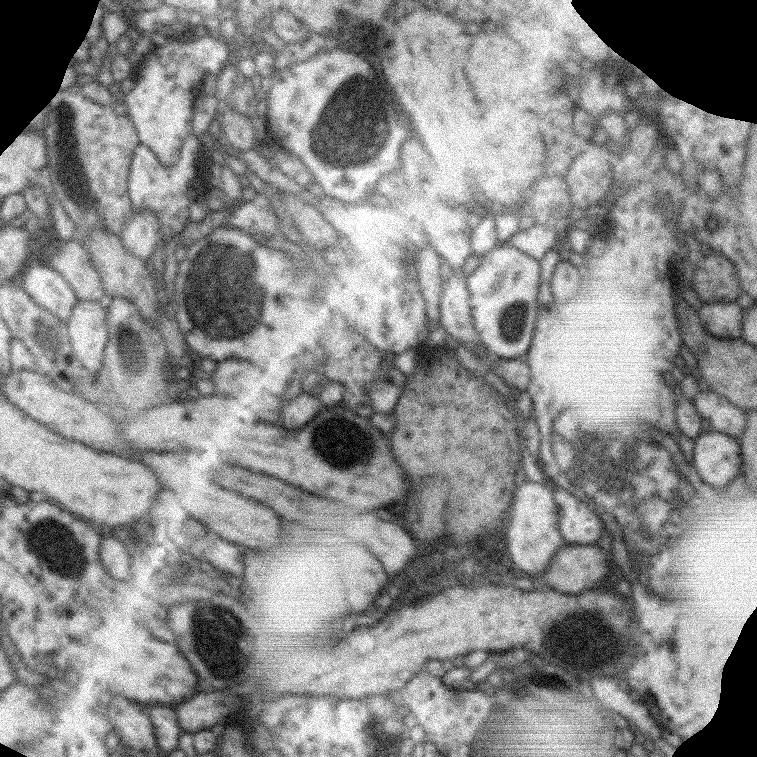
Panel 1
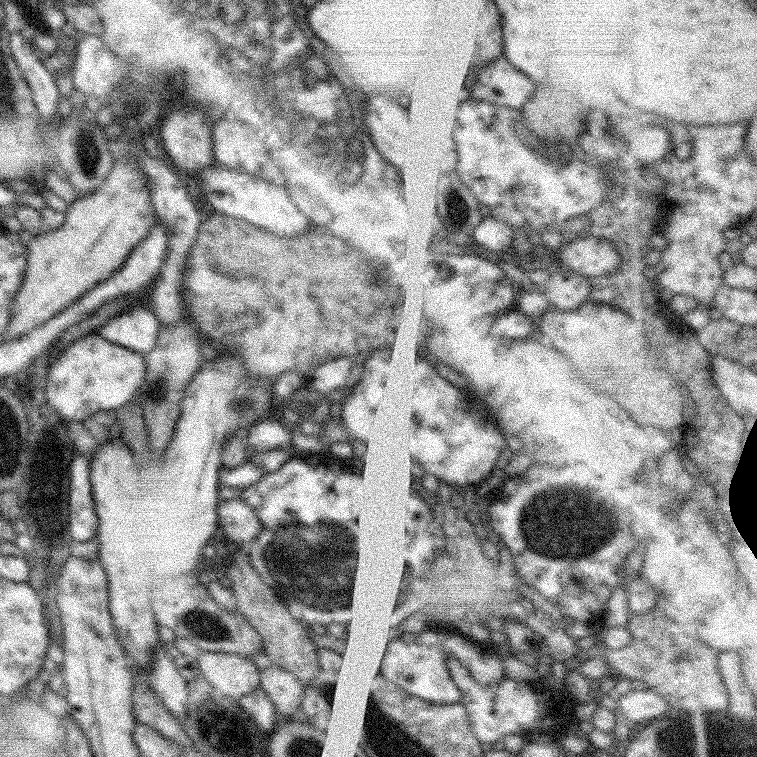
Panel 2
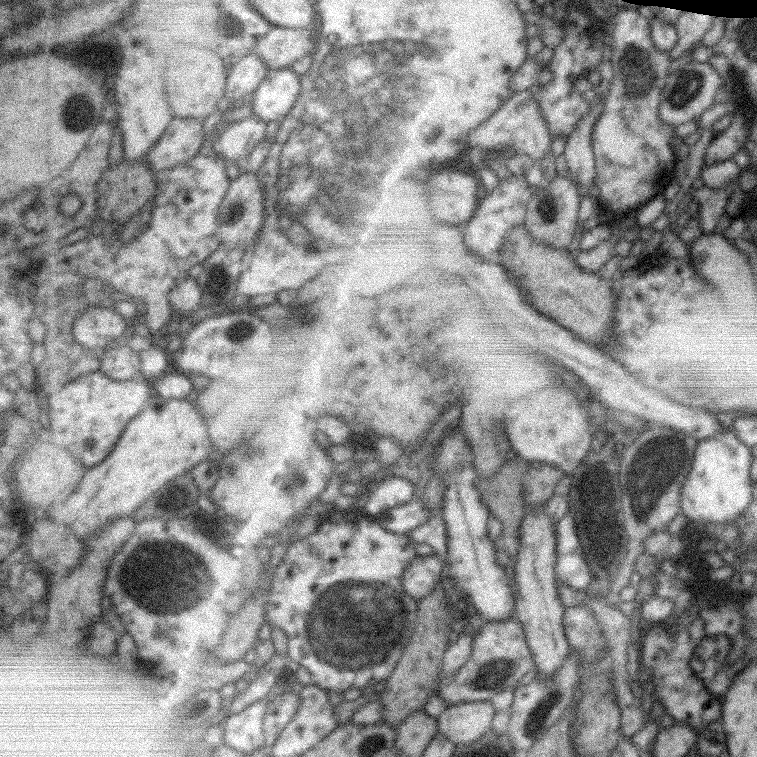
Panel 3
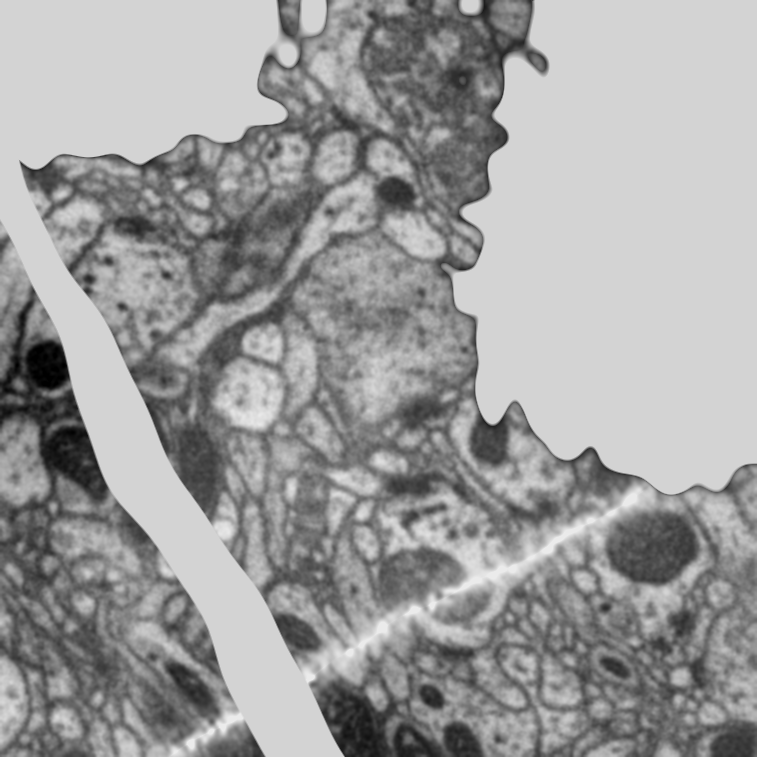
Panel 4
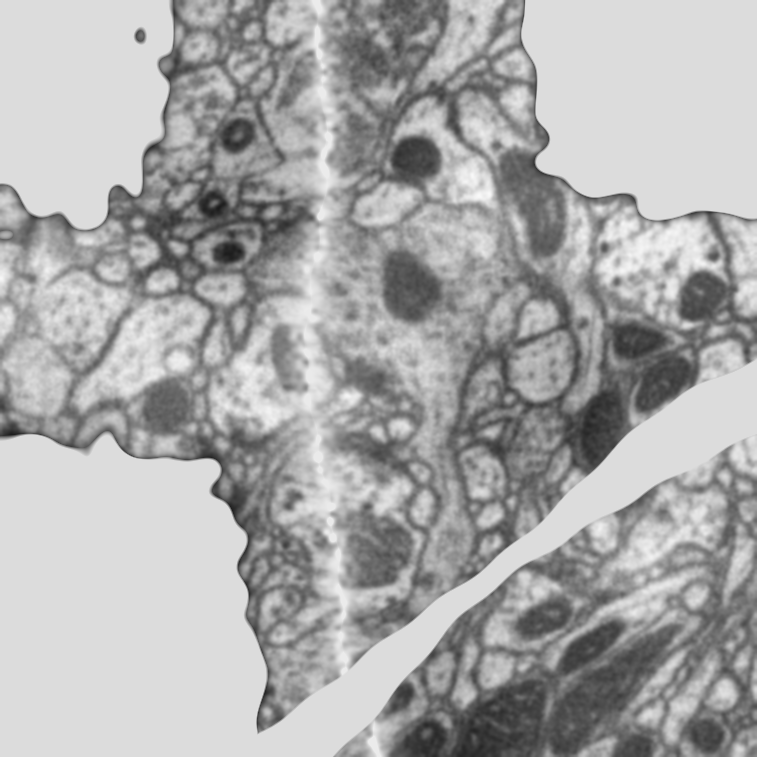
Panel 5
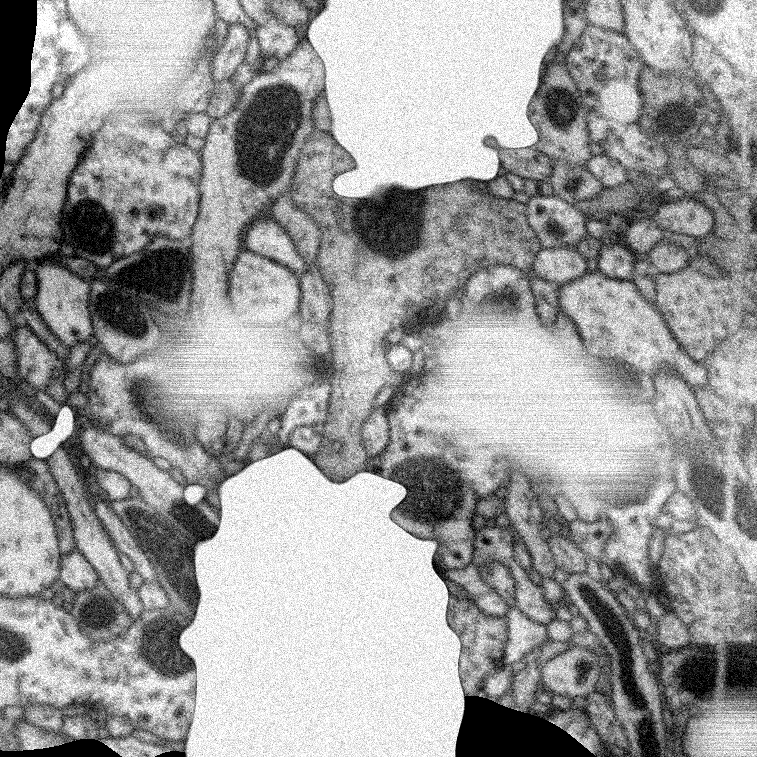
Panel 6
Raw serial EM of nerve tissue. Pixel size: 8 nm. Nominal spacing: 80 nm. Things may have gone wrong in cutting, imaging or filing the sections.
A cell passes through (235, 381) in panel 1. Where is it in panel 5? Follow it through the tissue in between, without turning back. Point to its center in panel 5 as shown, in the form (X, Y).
(422, 510)

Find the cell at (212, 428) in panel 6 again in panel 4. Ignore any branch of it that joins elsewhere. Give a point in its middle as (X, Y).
(225, 524)

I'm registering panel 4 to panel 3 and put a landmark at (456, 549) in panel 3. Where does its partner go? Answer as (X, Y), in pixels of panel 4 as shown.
(324, 518)

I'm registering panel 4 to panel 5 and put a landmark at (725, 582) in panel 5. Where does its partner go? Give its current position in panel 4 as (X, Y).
(52, 601)

